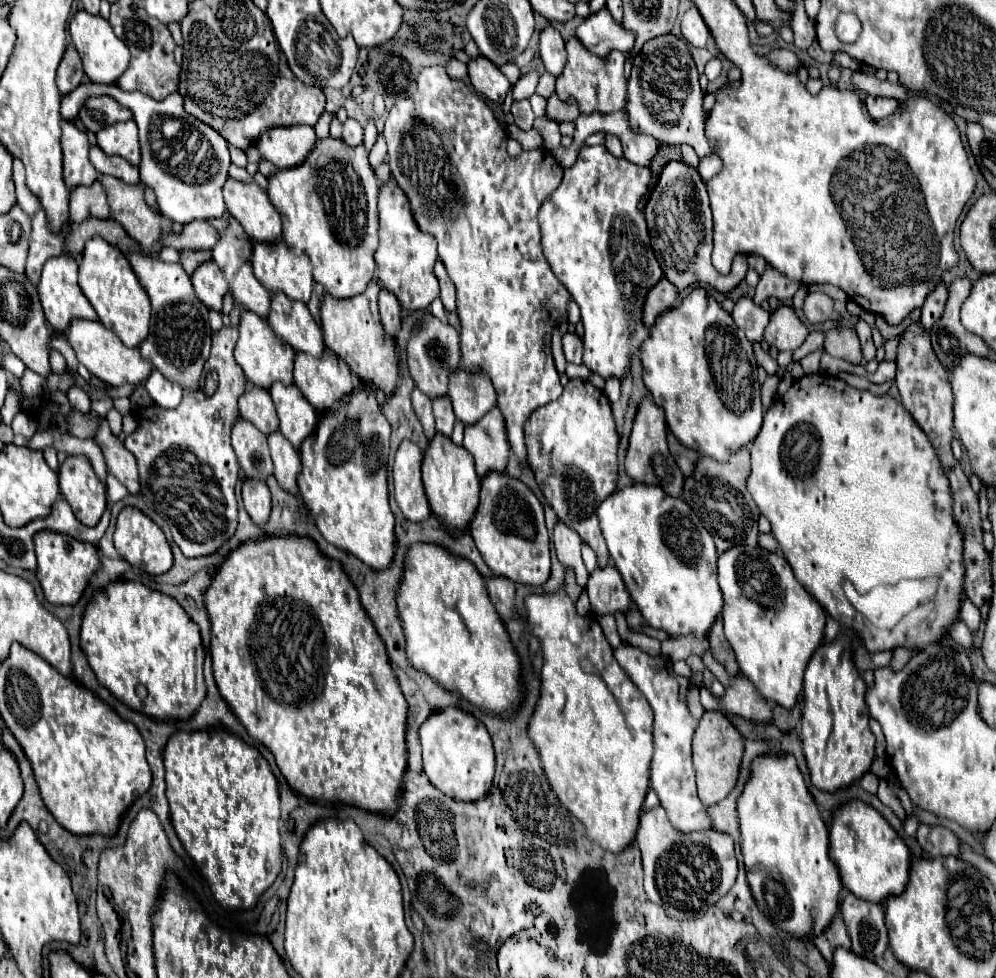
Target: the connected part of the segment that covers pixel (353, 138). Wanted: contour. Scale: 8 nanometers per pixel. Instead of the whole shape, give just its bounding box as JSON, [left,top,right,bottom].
[342,118,360,146]

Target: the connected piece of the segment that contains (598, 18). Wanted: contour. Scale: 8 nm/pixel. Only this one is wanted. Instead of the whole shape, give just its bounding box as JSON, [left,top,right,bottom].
[576,8,634,56]

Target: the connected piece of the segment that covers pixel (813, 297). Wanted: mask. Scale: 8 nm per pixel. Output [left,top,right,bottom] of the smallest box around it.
[802,292,834,324]

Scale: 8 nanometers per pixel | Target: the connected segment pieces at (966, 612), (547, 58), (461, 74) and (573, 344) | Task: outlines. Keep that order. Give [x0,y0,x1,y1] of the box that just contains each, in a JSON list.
[[960,598,980,632],[540,26,566,76],[446,58,468,80],[562,334,582,364]]

